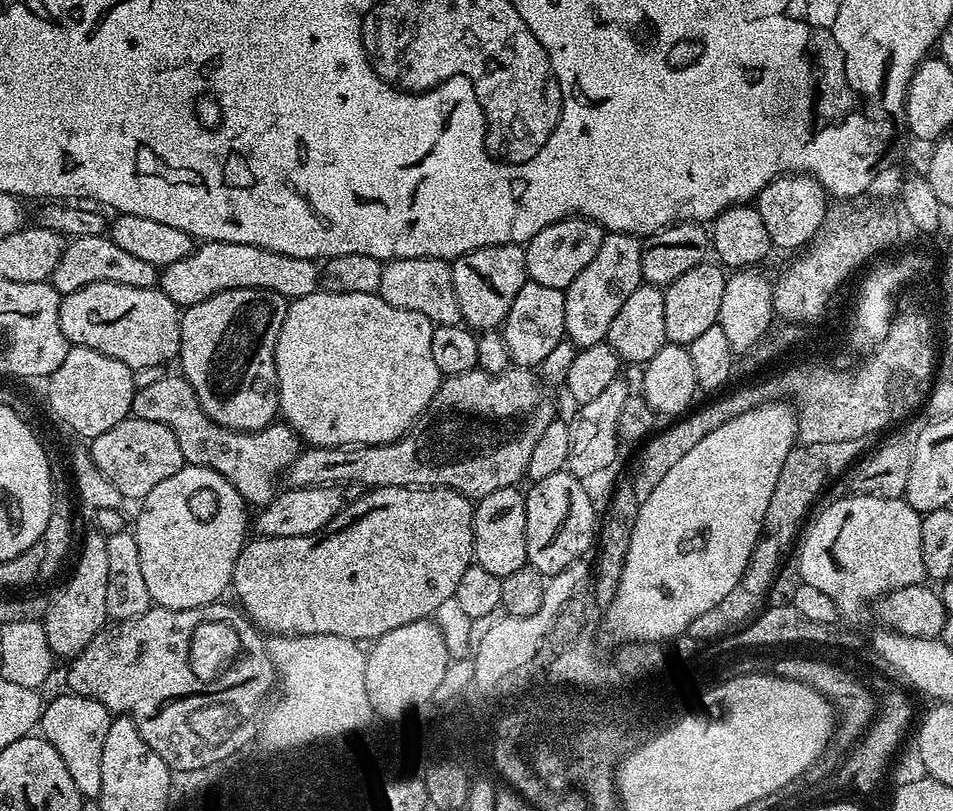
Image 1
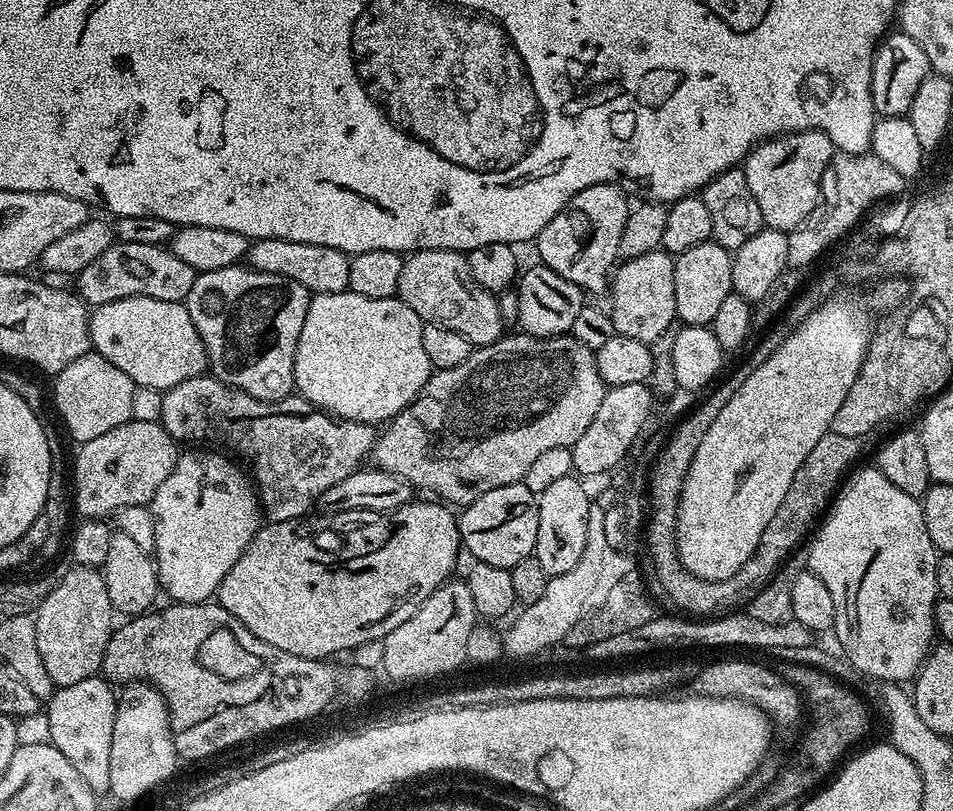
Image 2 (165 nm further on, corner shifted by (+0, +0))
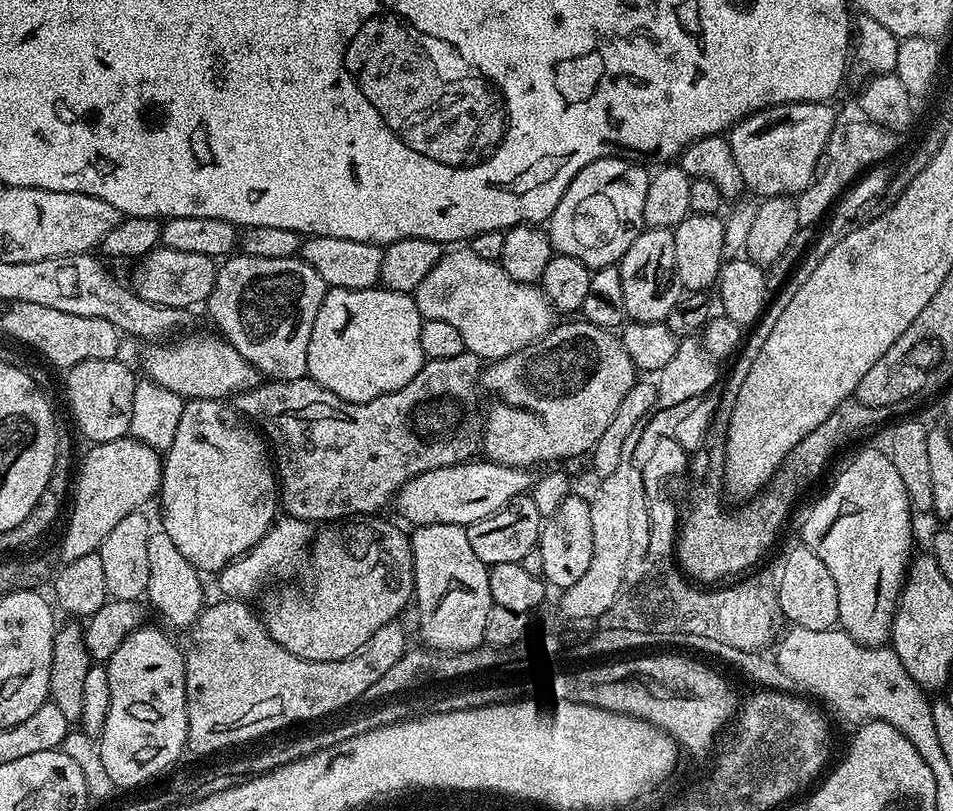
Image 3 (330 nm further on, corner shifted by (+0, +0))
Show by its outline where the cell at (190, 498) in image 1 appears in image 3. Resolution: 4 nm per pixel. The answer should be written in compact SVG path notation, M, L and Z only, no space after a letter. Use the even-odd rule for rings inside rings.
M188 400L182 410L182 418L178 418L178 430L174 433L174 442L170 442L166 455L163 457L164 473L160 479L158 493L158 505L160 504L160 512L164 515L162 531L170 534L170 539L173 540L174 546L178 546L178 550L186 557L186 562L190 562L201 573L219 573L220 569L226 567L231 560L238 559L252 549L266 535L277 519L278 481L274 471L274 461L270 455L270 449L265 437L259 431L256 433L255 430L257 431L245 417L236 411L231 403L222 400Z

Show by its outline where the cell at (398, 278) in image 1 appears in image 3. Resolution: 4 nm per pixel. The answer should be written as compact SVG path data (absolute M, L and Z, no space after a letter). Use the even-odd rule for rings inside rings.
M468 246L445 251L439 262L416 287L414 299L423 319L446 322L449 326L457 328L458 334L462 334L464 339L465 349L479 356L484 362L501 360L530 346L535 340L543 338L554 326L554 309L544 297L543 288L510 278L510 274L506 274L499 262L478 258L478 254L474 254Z

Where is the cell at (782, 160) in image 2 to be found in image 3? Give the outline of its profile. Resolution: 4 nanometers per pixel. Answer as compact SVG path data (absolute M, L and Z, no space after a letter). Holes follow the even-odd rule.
M823 100L774 104L733 124L727 138L730 150L734 150L734 162L738 162L738 170L742 170L745 189L757 192L760 198L795 198L804 192L816 176L826 142L838 123L832 106Z

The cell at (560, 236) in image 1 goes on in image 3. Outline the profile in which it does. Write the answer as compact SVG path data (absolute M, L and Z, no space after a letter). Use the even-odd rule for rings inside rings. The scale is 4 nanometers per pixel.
M622 156L598 158L578 170L574 182L566 186L566 194L554 206L554 214L546 221L553 253L578 258L589 270L619 265L626 250L630 250L630 242L646 227L642 210L649 179L649 169Z

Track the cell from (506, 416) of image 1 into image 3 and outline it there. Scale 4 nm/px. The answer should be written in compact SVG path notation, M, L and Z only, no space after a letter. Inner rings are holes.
M583 318L576 319L573 324L557 323L540 340L506 358L491 361L483 369L482 388L492 395L493 404L482 445L487 459L511 468L531 469L532 464L591 453L598 438L606 434L614 414L618 414L618 406L622 406L622 400L636 384L638 370L615 331L594 326Z

